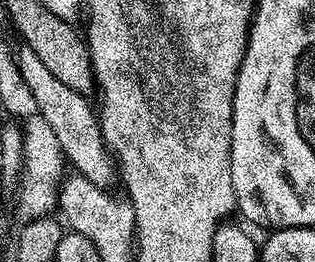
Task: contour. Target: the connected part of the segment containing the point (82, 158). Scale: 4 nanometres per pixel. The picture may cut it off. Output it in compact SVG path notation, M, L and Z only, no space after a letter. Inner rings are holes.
M25 44L19 45L16 59L20 76L23 77L36 102L37 114L48 124L48 128L52 128L62 158L74 165L73 173L77 177L87 178L92 184L103 188L109 187L109 182L113 178L115 181L116 178L116 163L102 139L95 107L89 106L83 95L77 94L66 84L60 84L60 80L56 80L56 76L52 76L52 72L44 68L44 64L37 59L36 52L32 52L32 48L28 48Z

